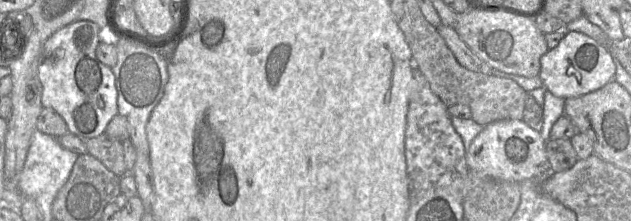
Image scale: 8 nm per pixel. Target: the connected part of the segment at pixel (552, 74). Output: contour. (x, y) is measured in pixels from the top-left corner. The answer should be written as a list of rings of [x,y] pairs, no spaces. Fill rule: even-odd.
[[[567,32],[560,43],[540,59],[539,77],[543,88],[553,95],[568,99],[596,91],[615,79],[614,56],[609,49],[581,32]]]

